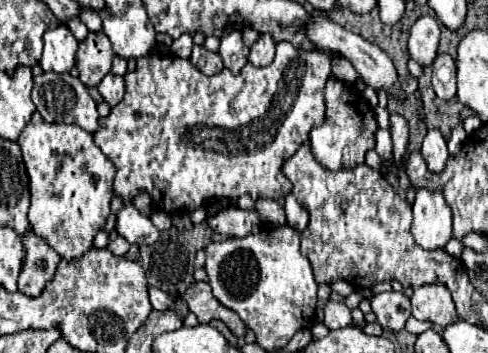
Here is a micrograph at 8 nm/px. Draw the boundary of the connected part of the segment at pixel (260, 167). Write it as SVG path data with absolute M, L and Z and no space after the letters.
M287 40L277 42L275 60L269 66L257 68L247 62L237 76L227 68L219 74L205 76L189 60L177 56L159 58L159 54L151 54L137 60L137 70L125 74L125 98L107 118L101 118L101 128L93 134L95 144L117 168L113 192L125 202L141 190L149 192L153 202L169 214L171 210L191 212L213 198L239 198L251 194L255 200L277 200L279 196L287 196L291 192L291 182L283 176L281 164L309 138L309 130L323 122L323 88L329 74L329 54L321 50L303 50Z

